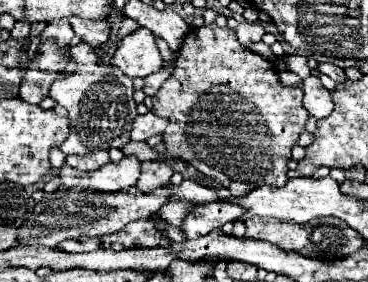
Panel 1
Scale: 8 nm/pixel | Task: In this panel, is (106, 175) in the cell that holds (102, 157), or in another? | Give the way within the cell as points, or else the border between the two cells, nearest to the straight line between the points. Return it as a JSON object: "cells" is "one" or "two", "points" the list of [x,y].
{"cells":"two","points":[[66,163],[69,166],[76,168],[77,170],[91,171],[97,168],[101,168],[102,165],[105,165],[107,164],[107,162],[110,161]]}

